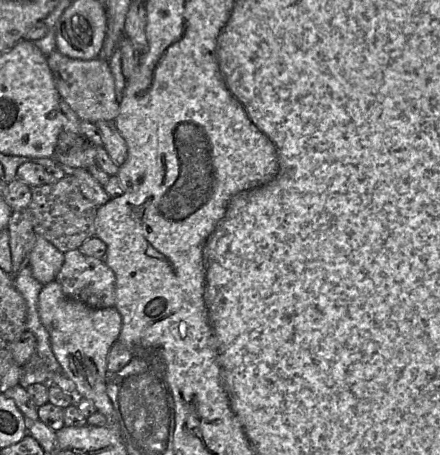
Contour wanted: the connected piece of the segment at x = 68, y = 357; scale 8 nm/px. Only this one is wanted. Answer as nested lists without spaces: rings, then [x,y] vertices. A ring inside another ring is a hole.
[[[56,279],[45,285],[39,294],[39,314],[48,331],[52,351],[62,367],[63,373],[72,380],[77,397],[94,401],[96,391],[106,392],[107,356],[118,340],[122,317],[115,307],[95,309],[68,297]]]

